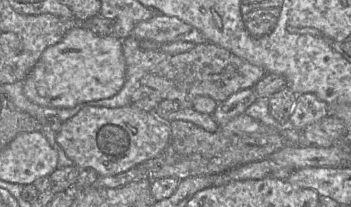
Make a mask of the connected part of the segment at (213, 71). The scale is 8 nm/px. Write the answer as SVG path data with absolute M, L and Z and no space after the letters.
M206 42L166 58L150 69L139 84L158 91L162 99L178 102L181 108L192 108L194 99L199 96L208 96L216 102L222 102L240 90L253 88L265 74L266 71L261 67Z

